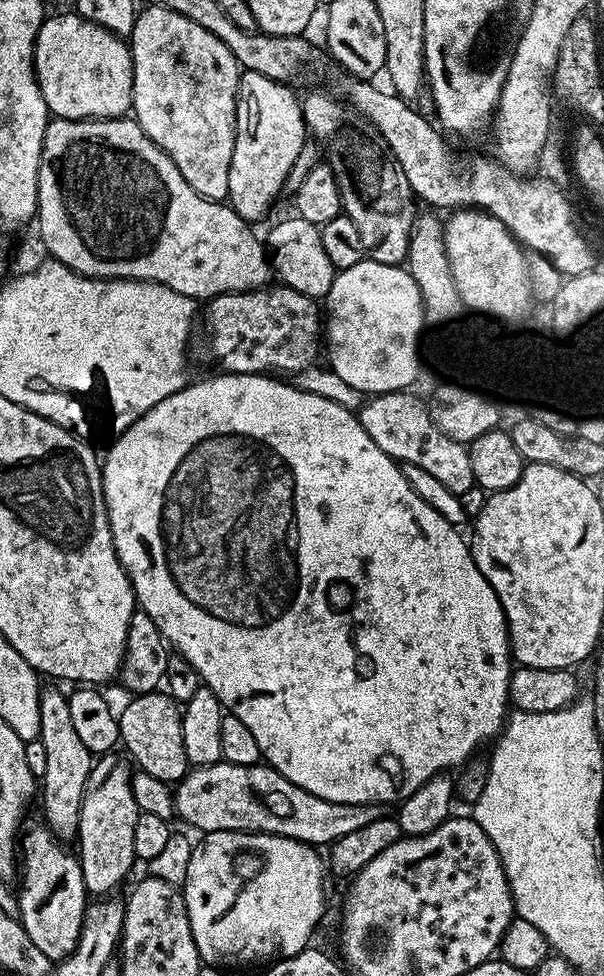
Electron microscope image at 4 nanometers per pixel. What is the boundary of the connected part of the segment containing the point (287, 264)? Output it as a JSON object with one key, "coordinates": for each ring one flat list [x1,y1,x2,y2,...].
{"coordinates":[[289,215,289,220,280,220,266,235,266,251,272,261,273,273,280,276,279,283,313,298,324,298,334,282,338,270,322,247,319,227,306,222,301,216]]}

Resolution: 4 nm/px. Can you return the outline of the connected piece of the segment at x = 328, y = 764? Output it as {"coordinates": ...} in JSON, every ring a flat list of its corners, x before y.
{"coordinates":[[221,371,220,376,212,376,209,380,200,380,189,383,182,390,170,394,170,398,162,398,158,406,146,410,138,422,134,422,119,433,111,441,108,453,102,456,100,477,102,478,102,490,104,491,104,505,110,518,110,534,114,538,114,550,118,554,118,562,126,570,126,574,132,583,132,589,136,595,139,611,150,616,150,621,158,628,165,641,174,649,175,655,185,659,197,672,200,683,216,695,221,708,227,715,239,718,254,734,258,741,258,750,261,757,274,770,281,772,294,786,302,786,310,794,318,794,318,798,326,798,330,802,346,802,347,804,379,804,381,806,399,805,401,800,410,798,414,790,422,786,434,774,445,770,453,770,459,764,464,764,476,748,484,743,495,741,504,727,506,717,510,712,508,699,508,686,512,677,514,661,512,650,508,646,508,623,502,610,502,602,498,602,498,594,486,582,482,570,472,557,472,550,467,539,460,537,461,529,451,524,433,506,427,504,411,488,411,482,403,476,401,465,392,457,388,456,376,445,374,438,366,434,366,430,360,424,360,417,353,409,344,408,330,398,319,397,318,394,307,393,292,382,283,384,283,379,272,374,238,374,237,372]]}

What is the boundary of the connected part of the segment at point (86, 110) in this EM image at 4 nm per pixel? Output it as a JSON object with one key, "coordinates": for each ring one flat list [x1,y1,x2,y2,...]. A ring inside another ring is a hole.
{"coordinates":[[75,11,60,12,57,16,49,15,44,24,38,30,36,39,36,49,34,50,34,62,36,63,36,81,42,90,42,98,46,98,46,106,53,117,61,120,115,120,123,117,132,107,132,83,134,74,132,73,132,50,126,43,125,37,116,36,110,30,90,22,86,18,76,15]]}

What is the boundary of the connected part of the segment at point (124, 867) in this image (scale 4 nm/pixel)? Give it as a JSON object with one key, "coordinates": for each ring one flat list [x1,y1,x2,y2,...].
{"coordinates":[[101,755,93,763,80,811,78,859,84,879,84,891,96,898,115,893,112,891,127,878,132,864,137,863,134,854,134,825,138,823,141,811,134,802,133,769,123,755,116,755]]}

